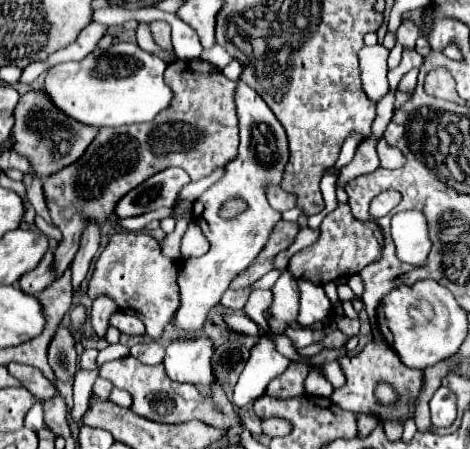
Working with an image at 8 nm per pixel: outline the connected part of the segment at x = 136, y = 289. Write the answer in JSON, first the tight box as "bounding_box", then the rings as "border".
{"bounding_box":[87,233,179,341],"border":[[[117,233],[109,239],[107,247],[95,263],[87,295],[89,299],[97,299],[99,295],[111,295],[117,307],[125,313],[137,315],[147,329],[147,337],[151,341],[157,341],[179,307],[177,267],[173,259],[161,255],[159,243],[151,235]]]}

